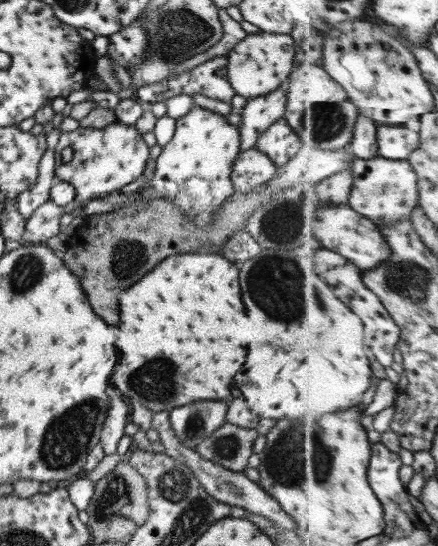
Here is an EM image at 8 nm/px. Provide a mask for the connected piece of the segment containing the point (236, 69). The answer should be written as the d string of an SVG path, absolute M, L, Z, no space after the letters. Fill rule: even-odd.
M248 34L242 37L226 57L226 79L234 95L246 99L263 96L274 92L276 88L285 84L284 78L288 78L292 70L292 54L294 54L295 42L288 34Z

